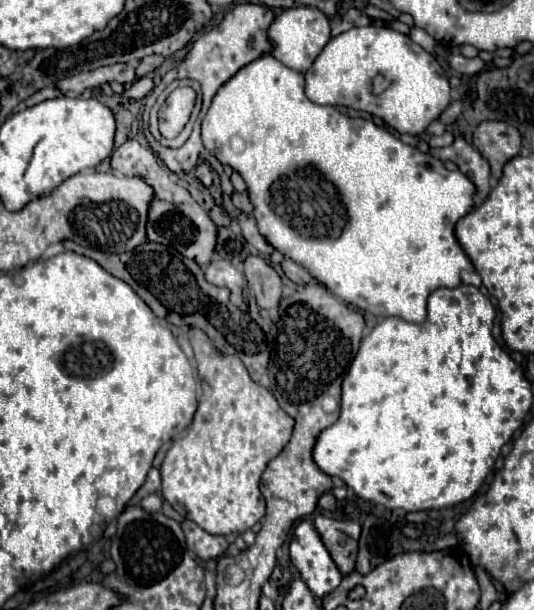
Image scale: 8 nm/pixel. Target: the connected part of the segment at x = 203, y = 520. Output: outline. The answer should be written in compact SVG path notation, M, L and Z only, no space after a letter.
M192 328L188 340L194 350L194 358L198 364L198 376L202 384L202 396L198 404L198 412L194 416L192 426L184 438L172 442L162 468L162 496L172 504L172 508L188 520L194 520L208 534L242 534L260 522L264 516L264 498L260 494L260 476L266 464L276 458L286 442L290 440L294 418L290 418L276 402L276 398L258 382L248 376L246 366L240 358L222 354L210 338L198 328Z

